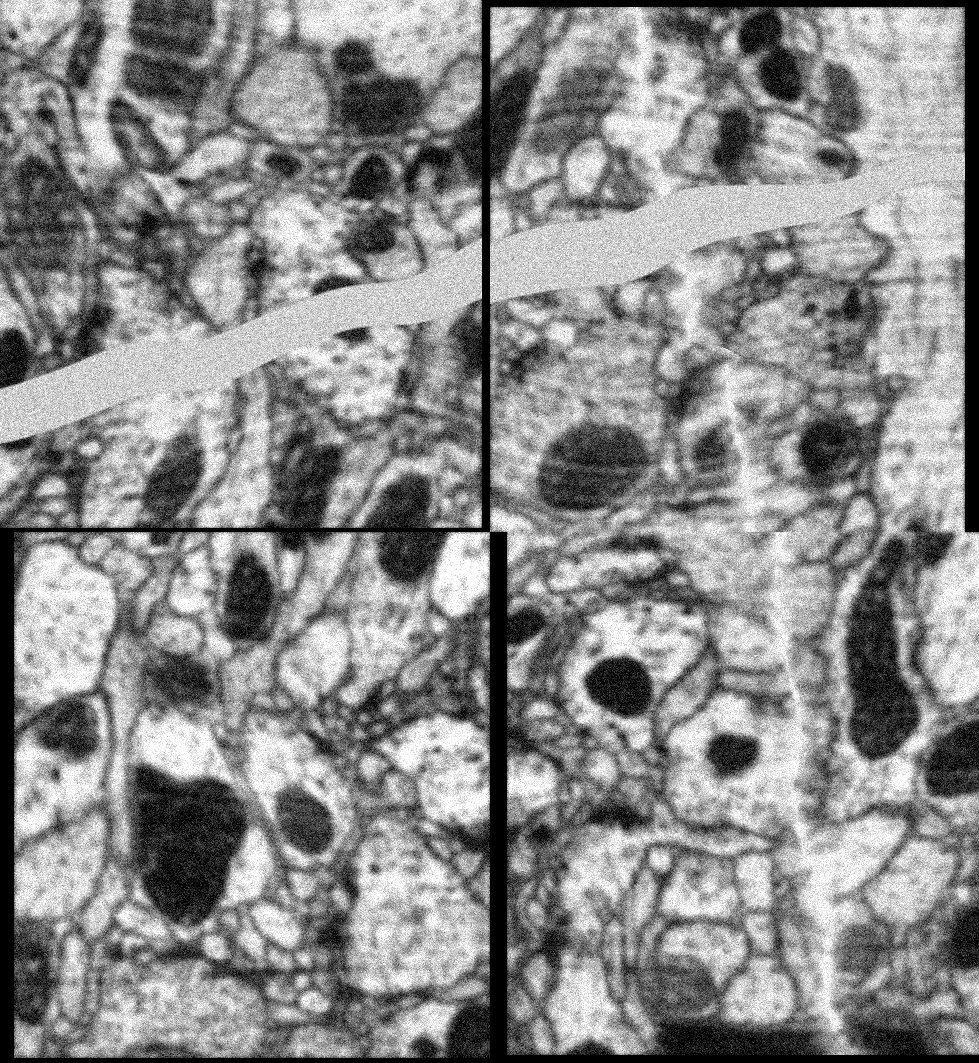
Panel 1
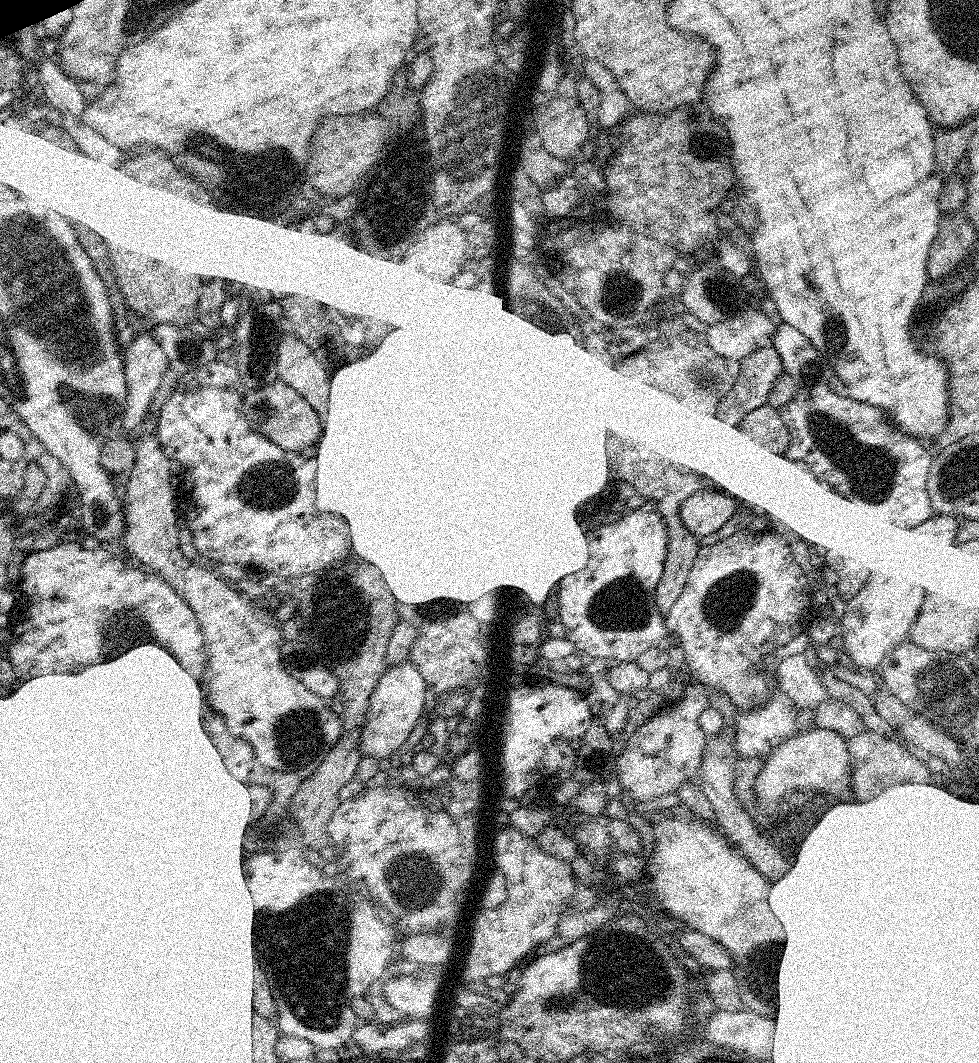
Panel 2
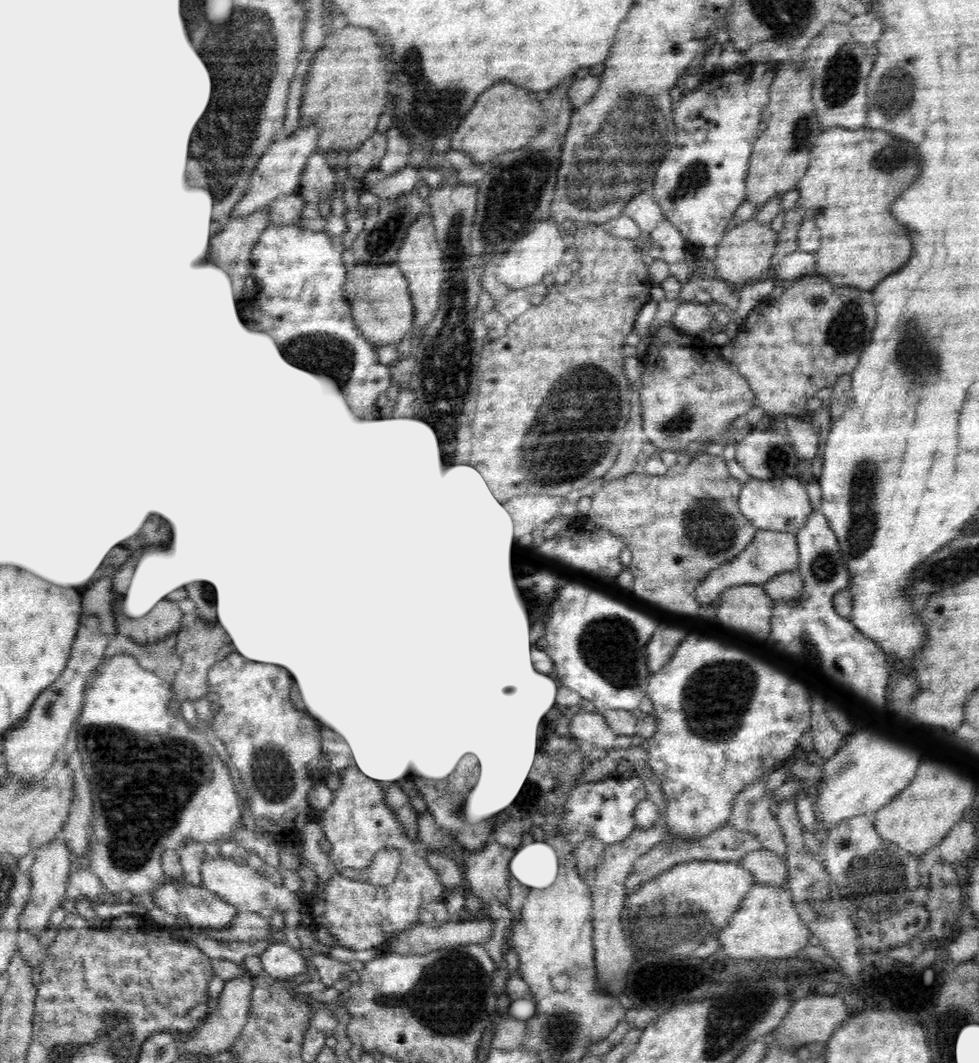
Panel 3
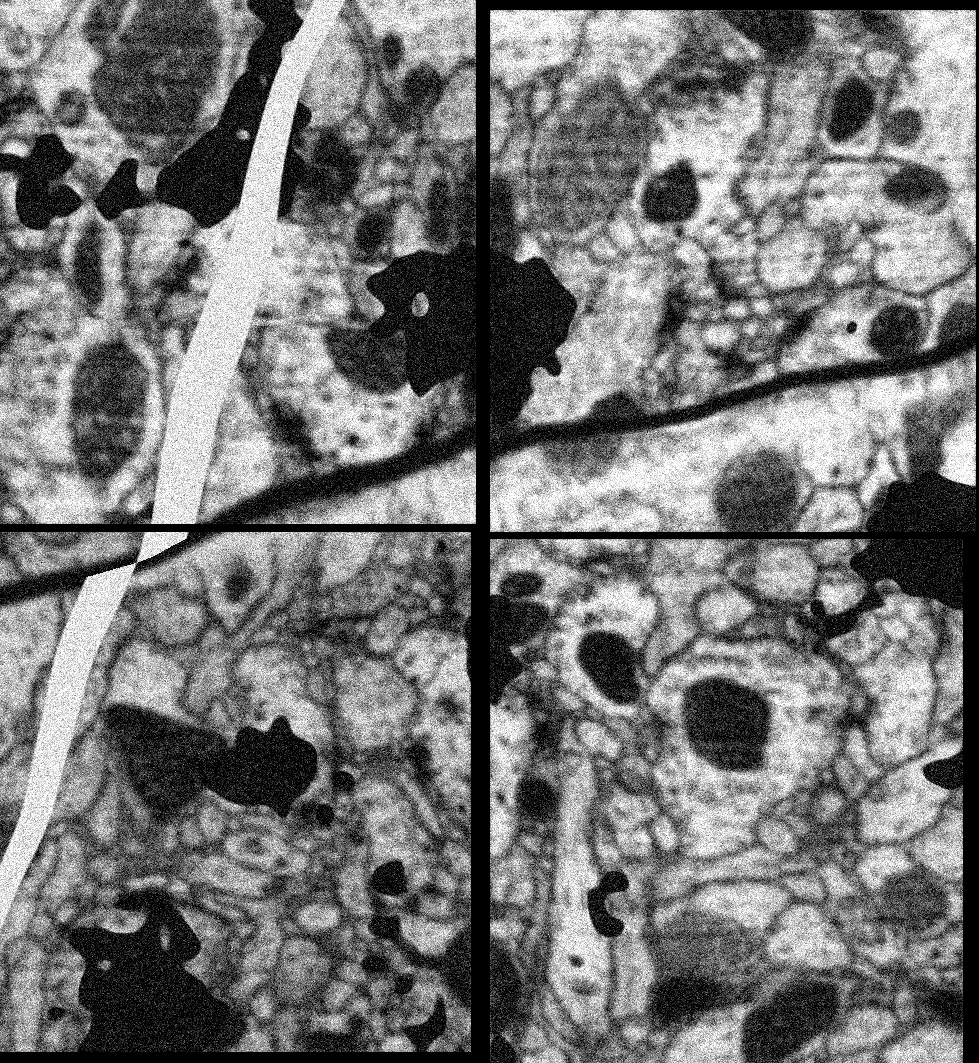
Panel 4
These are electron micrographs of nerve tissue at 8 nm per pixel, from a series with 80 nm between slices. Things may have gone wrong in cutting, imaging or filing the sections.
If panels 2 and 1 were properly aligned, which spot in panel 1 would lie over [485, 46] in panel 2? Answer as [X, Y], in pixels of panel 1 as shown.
[613, 37]

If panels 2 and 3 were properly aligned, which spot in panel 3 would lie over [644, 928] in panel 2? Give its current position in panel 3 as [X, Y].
[481, 964]

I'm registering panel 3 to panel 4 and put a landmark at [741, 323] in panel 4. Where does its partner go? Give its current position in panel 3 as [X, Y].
[707, 305]

